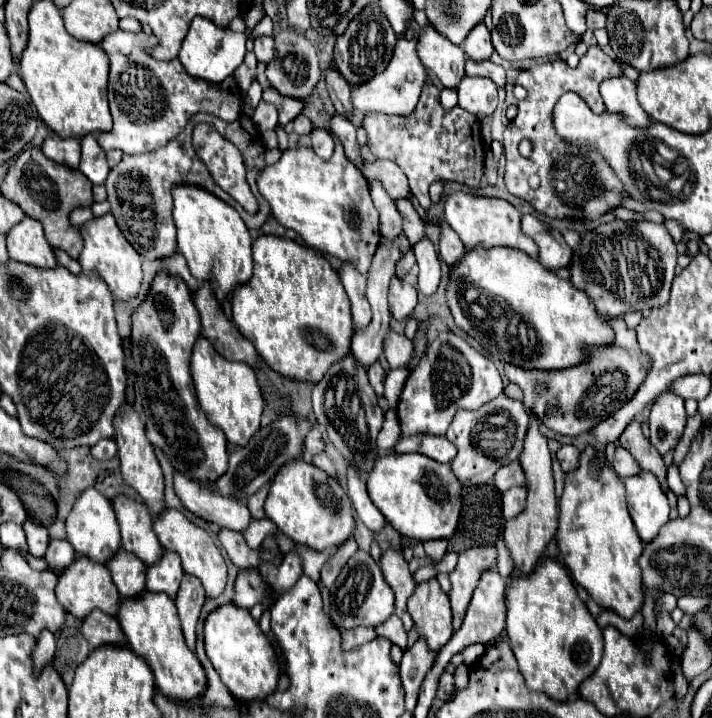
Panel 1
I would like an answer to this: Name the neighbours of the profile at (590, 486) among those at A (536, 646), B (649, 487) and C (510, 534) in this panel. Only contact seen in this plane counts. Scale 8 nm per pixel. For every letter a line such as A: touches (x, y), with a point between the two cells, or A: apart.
A: touches (567, 571)
B: touches (629, 514)
C: touches (558, 519)

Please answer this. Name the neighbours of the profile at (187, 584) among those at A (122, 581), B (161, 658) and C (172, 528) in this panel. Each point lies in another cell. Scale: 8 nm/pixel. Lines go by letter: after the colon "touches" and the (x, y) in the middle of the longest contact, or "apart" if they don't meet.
A: apart
B: touches (181, 628)
C: touches (199, 581)

